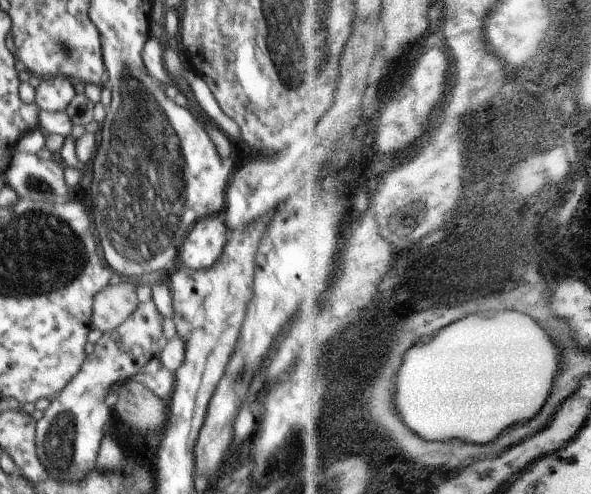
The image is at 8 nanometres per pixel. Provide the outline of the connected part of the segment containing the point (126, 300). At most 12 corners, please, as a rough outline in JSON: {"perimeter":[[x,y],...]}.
{"perimeter":[[133,280],[93,297],[93,328],[117,329],[137,309]]}

